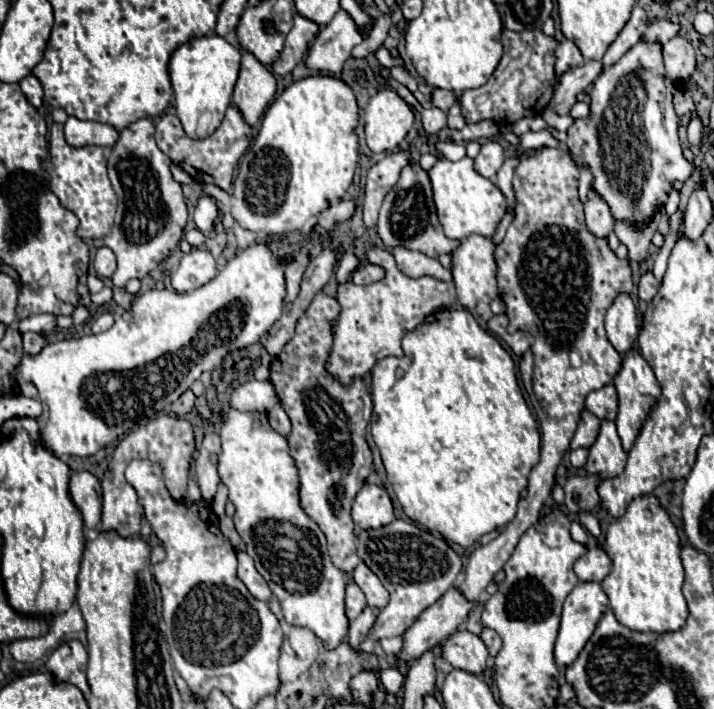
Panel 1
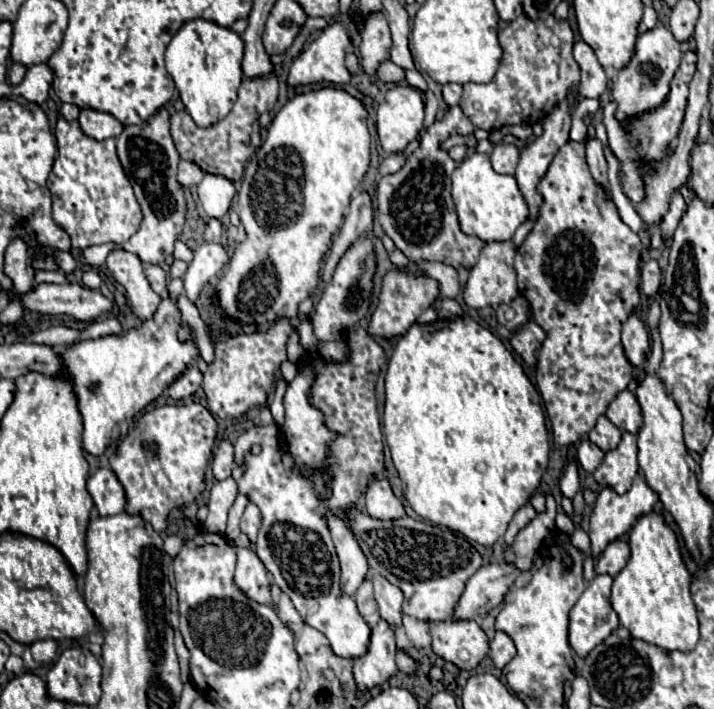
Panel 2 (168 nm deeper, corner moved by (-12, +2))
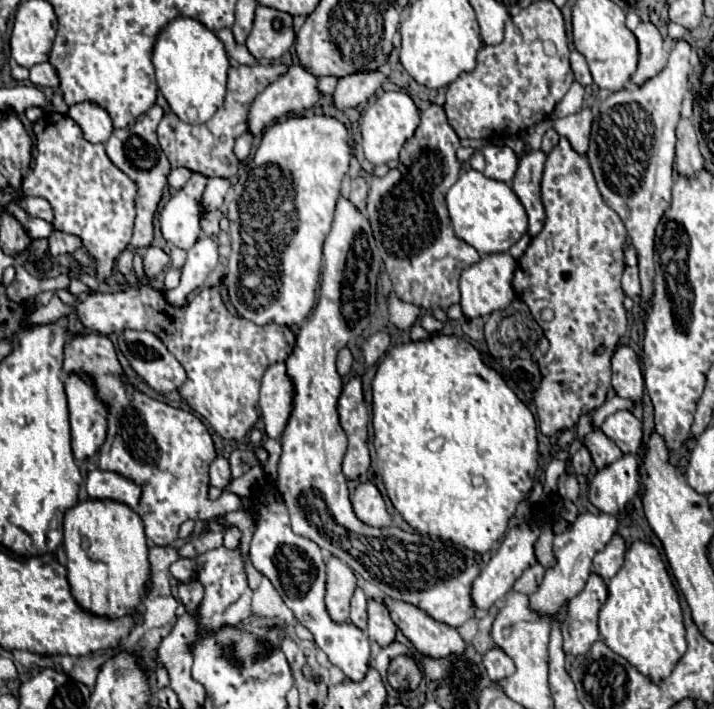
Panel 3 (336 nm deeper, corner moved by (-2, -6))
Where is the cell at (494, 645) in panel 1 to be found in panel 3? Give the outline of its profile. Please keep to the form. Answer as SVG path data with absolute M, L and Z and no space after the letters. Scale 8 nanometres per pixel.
M490 648L484 654L484 660L482 662L484 662L484 668L486 668L486 672L488 672L488 676L490 676L492 682L498 682L502 678L508 678L516 670L514 668L514 662L510 660L510 656L504 650L500 650L500 648Z

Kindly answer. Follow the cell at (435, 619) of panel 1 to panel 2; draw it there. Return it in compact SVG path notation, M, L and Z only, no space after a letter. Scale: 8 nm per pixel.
M492 562L482 566L466 584L466 590L456 606L456 620L470 620L476 614L486 614L498 606L514 580L522 574L512 562Z

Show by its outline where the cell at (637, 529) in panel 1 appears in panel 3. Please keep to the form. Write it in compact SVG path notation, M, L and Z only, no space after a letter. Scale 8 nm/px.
M634 540L626 550L620 572L608 582L608 600L600 608L600 636L620 656L654 682L670 676L686 652L686 630L678 592L654 544Z

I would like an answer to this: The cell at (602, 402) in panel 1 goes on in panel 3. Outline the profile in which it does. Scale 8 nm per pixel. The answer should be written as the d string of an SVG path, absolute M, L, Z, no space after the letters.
M618 410L608 416L600 428L622 452L638 454L642 450L642 422L632 412Z

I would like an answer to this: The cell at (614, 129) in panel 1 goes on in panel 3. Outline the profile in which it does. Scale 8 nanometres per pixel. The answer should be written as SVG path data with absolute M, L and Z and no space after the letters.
M642 22L636 30L636 40L638 40L638 68L630 78L632 86L642 86L646 80L654 78L658 72L664 70L668 62L668 52L664 50L664 40L658 32L658 28L650 22Z

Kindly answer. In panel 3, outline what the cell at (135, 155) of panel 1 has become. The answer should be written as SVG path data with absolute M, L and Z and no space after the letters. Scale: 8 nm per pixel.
M152 106L144 116L140 116L134 126L130 128L122 128L122 130L114 130L112 136L108 138L106 146L106 154L112 160L112 164L122 170L136 186L138 186L138 194L136 194L136 224L134 224L134 236L132 236L132 246L134 248L148 248L154 240L154 216L158 210L158 204L162 200L164 188L166 188L166 176L170 172L170 164L158 144L156 138L156 128L162 120L162 108L160 106Z

